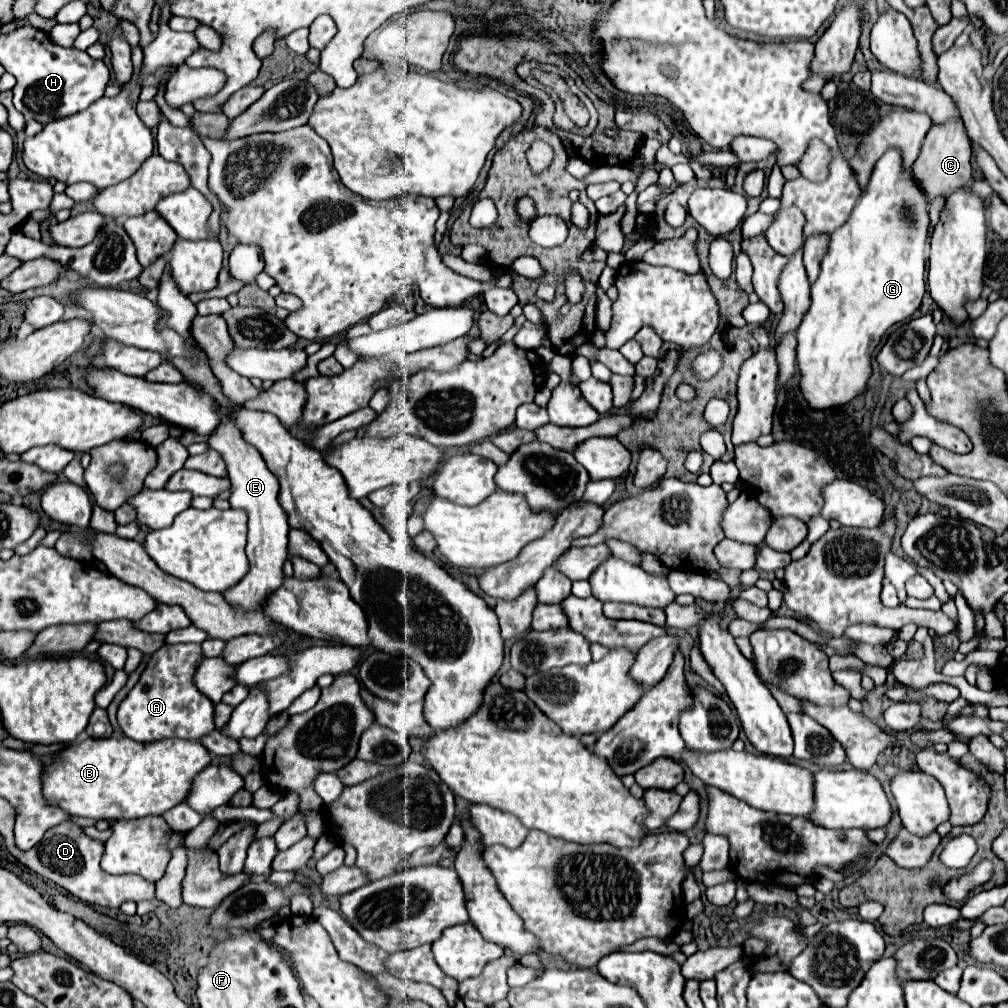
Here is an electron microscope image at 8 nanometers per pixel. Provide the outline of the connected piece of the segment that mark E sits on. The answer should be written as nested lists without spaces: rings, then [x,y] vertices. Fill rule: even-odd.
[[[222,422],[216,434],[210,436],[208,444],[210,448],[218,450],[228,466],[228,480],[232,482],[232,494],[230,494],[230,508],[244,510],[248,516],[248,544],[246,544],[246,556],[250,562],[248,574],[232,588],[224,592],[226,600],[234,606],[242,606],[244,610],[258,610],[264,598],[274,592],[284,578],[282,564],[288,558],[286,554],[286,542],[288,542],[288,520],[286,512],[278,504],[278,480],[276,476],[266,468],[264,460],[260,458],[258,450],[240,440],[240,432],[232,428],[232,422]]]

